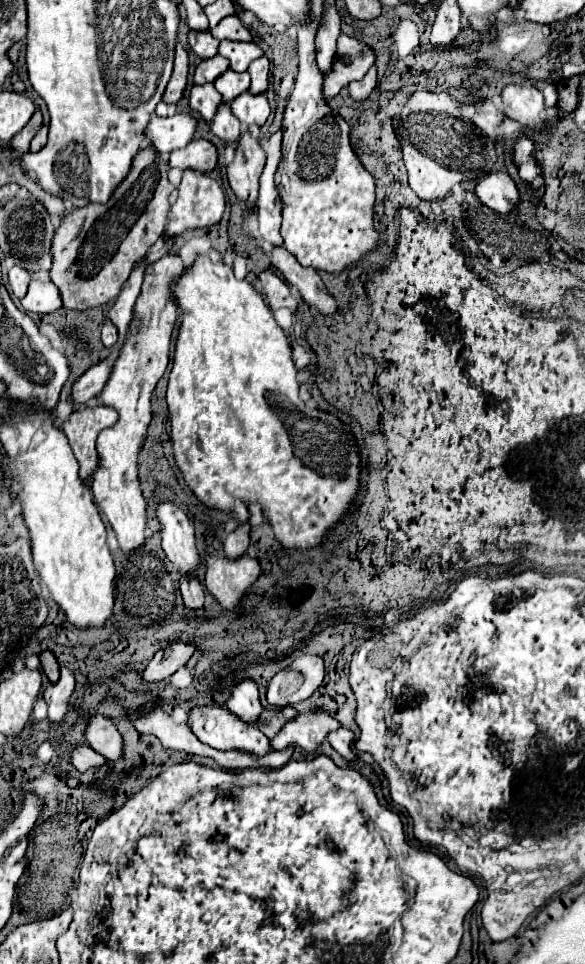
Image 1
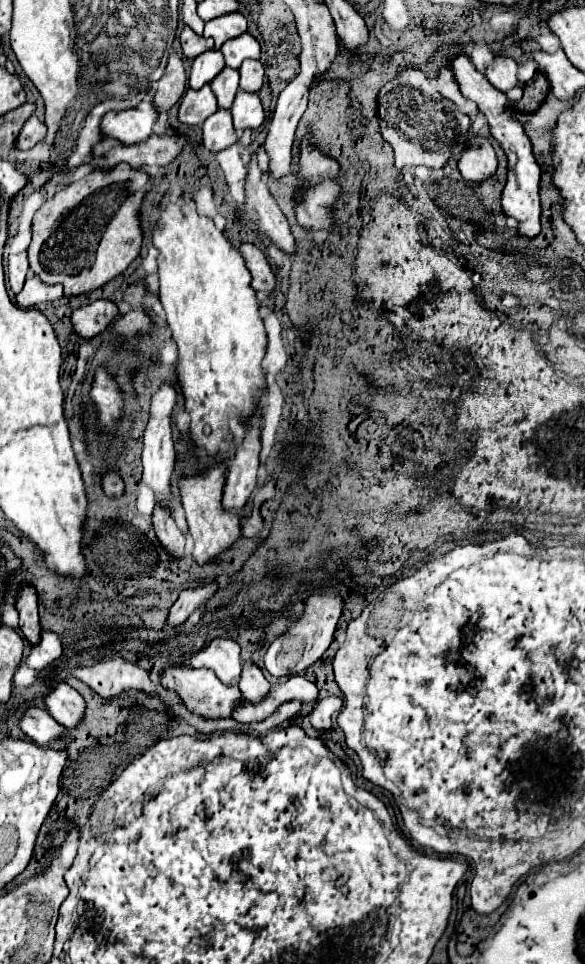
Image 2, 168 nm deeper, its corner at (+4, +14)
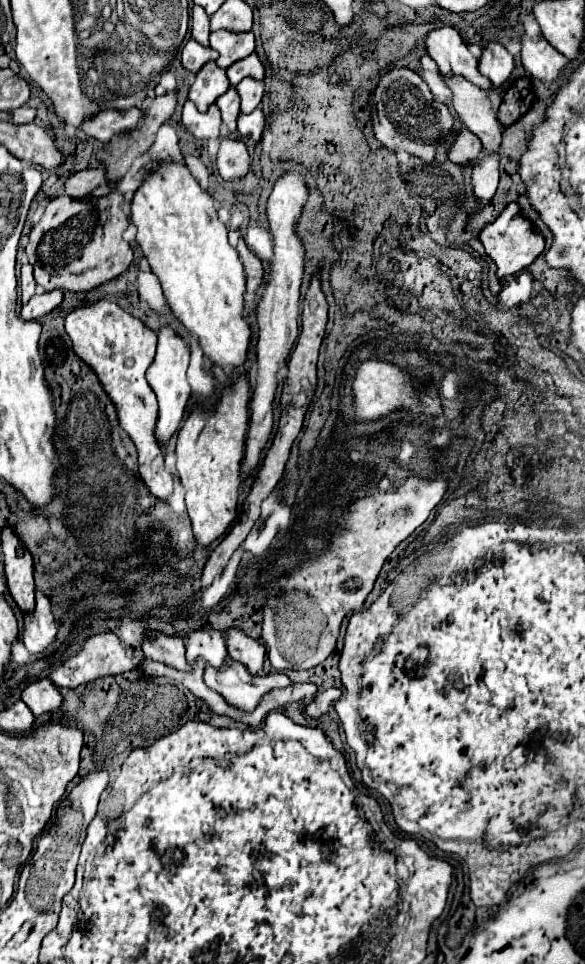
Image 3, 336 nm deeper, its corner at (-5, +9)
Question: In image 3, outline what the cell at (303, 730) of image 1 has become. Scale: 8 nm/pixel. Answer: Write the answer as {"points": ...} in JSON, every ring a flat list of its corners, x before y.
{"points":[[230,661,226,667,222,667,218,671,210,665,206,665,204,683,210,689,218,691,226,699,226,703,230,703,232,707,238,707,240,711,250,713,258,707,258,703,260,703,260,699,264,699,264,695,268,695,272,689,290,687,292,679,284,673,252,677,244,665,240,665,238,661]]}

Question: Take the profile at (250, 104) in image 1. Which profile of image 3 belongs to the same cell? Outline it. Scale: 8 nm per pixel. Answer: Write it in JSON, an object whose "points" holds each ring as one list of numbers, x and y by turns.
{"points":[[260,107,248,115,242,115,242,113,238,115,238,131,242,137,260,141,262,133,264,133,264,125,266,125,266,115,262,113]]}

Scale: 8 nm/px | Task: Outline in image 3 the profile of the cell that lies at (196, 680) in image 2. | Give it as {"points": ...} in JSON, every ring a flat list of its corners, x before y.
{"points":[[150,631,150,637,142,643,146,659,154,659,178,671,190,671,186,661,186,647,180,637,164,635,162,631]]}

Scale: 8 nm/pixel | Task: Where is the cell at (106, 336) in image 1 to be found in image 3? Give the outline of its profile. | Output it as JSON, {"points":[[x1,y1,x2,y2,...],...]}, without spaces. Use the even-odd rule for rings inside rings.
{"points":[[96,301,66,315,66,333,74,343,74,353,86,361,98,375,104,391,118,409,120,427,134,439,140,455,140,477,150,495,162,503,170,501,172,477,164,469,164,455,154,439,154,425,158,417,156,395,146,381,146,371,156,355,158,335,150,331,140,319,124,311,112,301],[146,345,146,357,140,357]]}

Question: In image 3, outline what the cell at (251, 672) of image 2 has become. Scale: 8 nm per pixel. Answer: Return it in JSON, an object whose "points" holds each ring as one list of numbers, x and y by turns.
{"points":[[230,629,230,631,226,631,226,635,228,635,230,657,236,659,238,663,242,663,244,667,248,667,250,675,260,675,264,657,266,657,264,645,252,637,244,635,240,629]]}

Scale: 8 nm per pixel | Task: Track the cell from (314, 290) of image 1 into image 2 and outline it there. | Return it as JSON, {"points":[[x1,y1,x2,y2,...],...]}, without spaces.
{"points":[[253,154,247,164,247,184,245,184,245,204,251,222,267,236,275,246,293,254,295,240,289,230,287,218,281,214,279,206,273,202,267,186,261,182,261,170,257,168,257,156]]}

